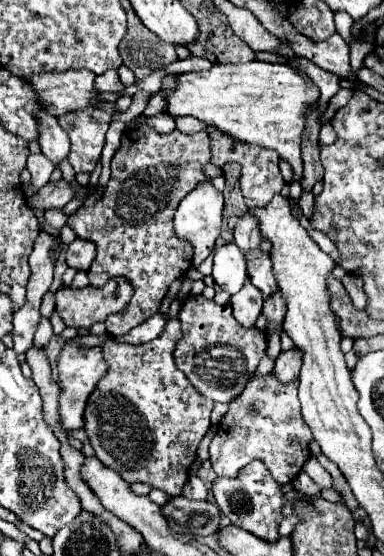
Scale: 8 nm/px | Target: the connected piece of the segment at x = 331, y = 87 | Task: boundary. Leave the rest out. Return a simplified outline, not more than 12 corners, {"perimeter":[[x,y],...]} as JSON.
{"perimeter":[[296,56],[301,70],[322,91],[318,111],[324,115],[330,97],[338,93],[340,77]]}

